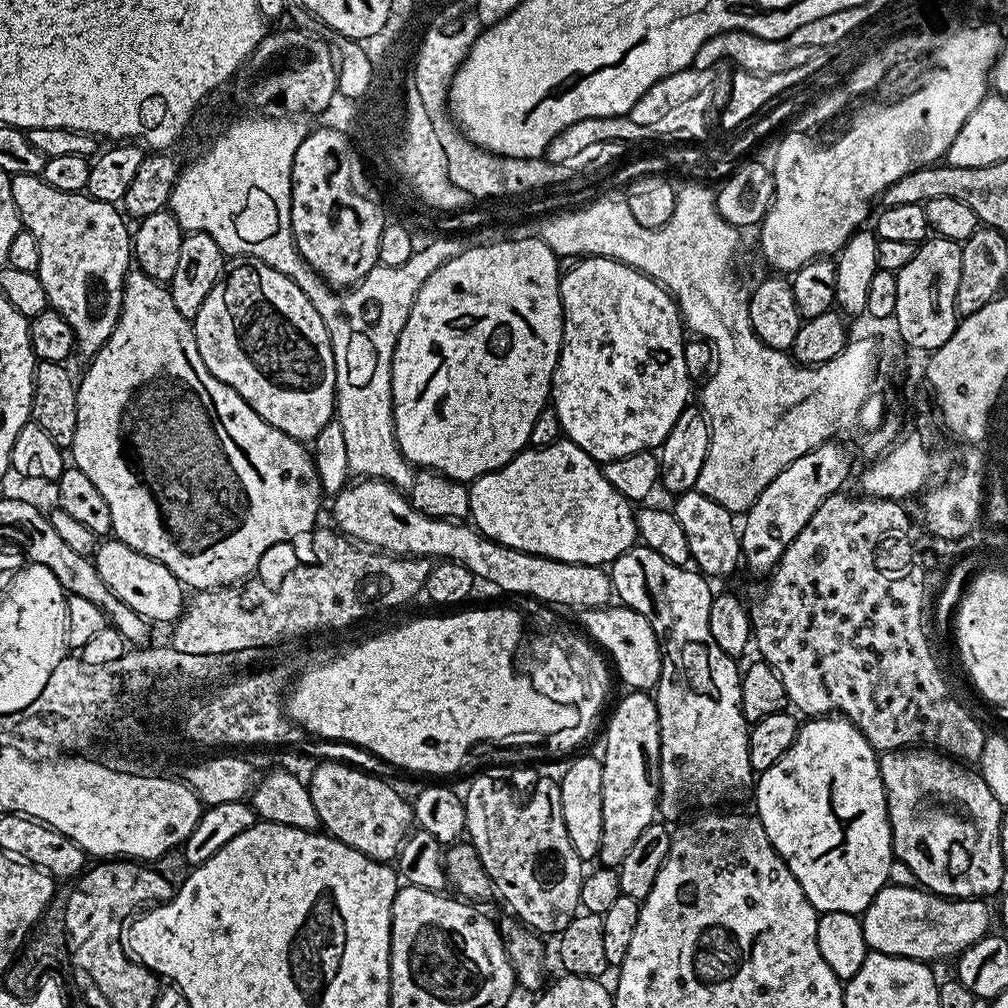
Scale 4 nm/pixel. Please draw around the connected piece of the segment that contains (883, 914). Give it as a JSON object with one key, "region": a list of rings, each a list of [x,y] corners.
{"region":[[[887,884],[872,899],[870,906],[862,914],[861,924],[864,937],[871,951],[889,953],[891,956],[910,957],[911,960],[950,960],[959,957],[974,942],[989,933],[990,914],[989,904],[985,899],[958,900],[955,898],[937,896],[936,893],[918,886],[895,886]]]}

